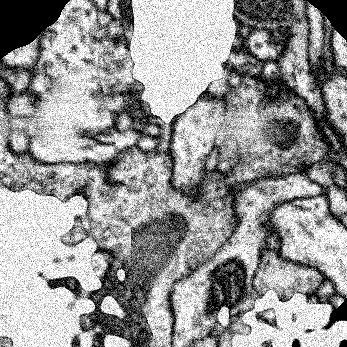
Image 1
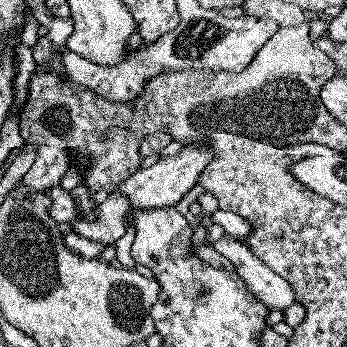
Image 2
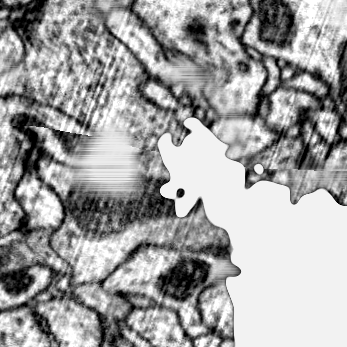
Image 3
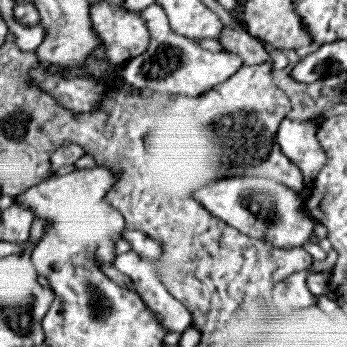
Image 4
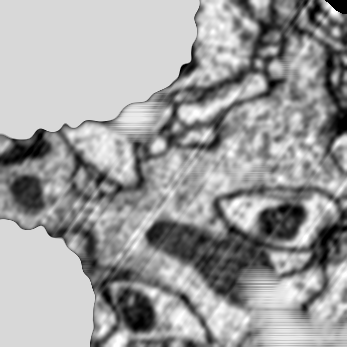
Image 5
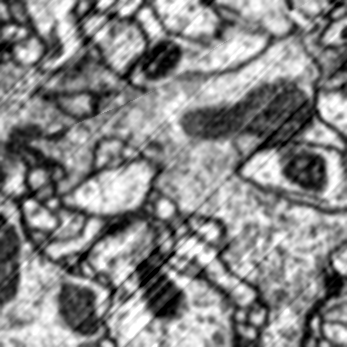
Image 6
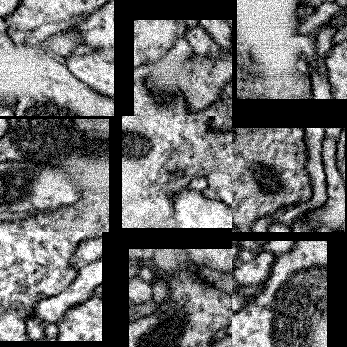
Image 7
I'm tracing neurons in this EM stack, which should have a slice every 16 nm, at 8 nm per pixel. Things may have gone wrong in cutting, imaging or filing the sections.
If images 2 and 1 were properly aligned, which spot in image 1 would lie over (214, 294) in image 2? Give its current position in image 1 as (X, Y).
(93, 107)

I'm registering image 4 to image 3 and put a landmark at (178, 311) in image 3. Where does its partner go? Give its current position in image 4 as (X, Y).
(168, 31)

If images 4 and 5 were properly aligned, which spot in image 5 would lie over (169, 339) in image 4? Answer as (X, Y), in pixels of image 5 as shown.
(256, 60)

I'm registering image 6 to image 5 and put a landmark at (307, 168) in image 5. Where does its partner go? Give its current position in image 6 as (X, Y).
(316, 229)

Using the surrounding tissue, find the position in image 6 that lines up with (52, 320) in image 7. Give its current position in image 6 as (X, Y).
(242, 304)

